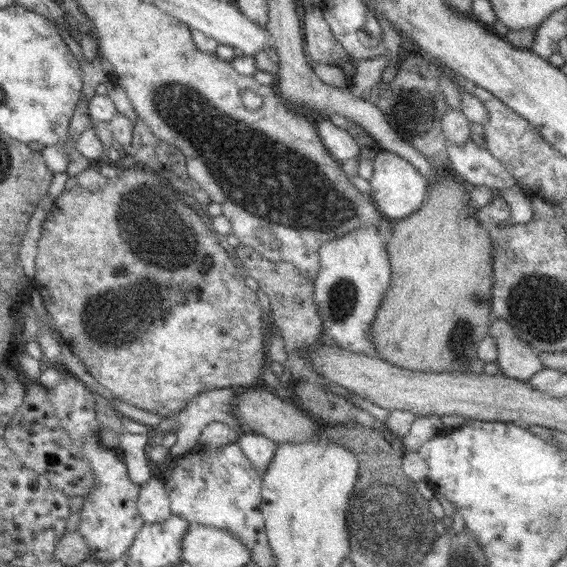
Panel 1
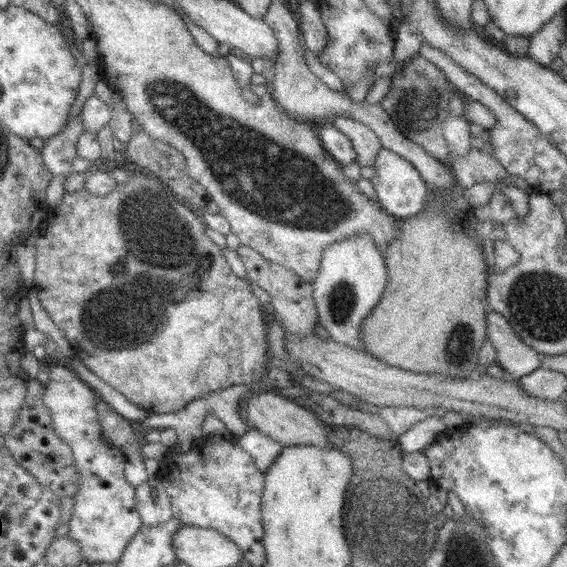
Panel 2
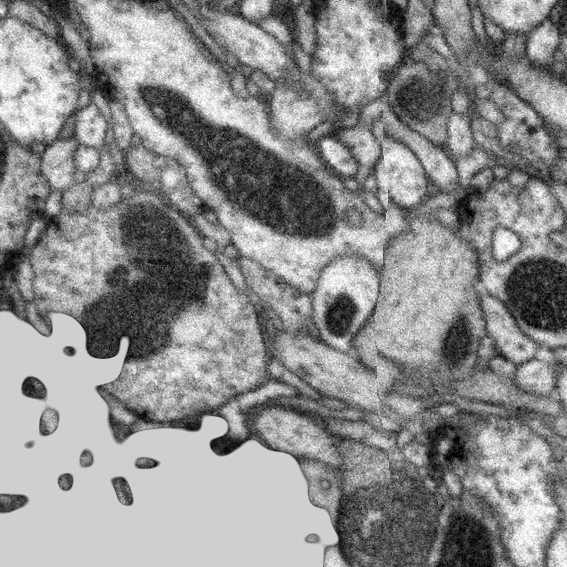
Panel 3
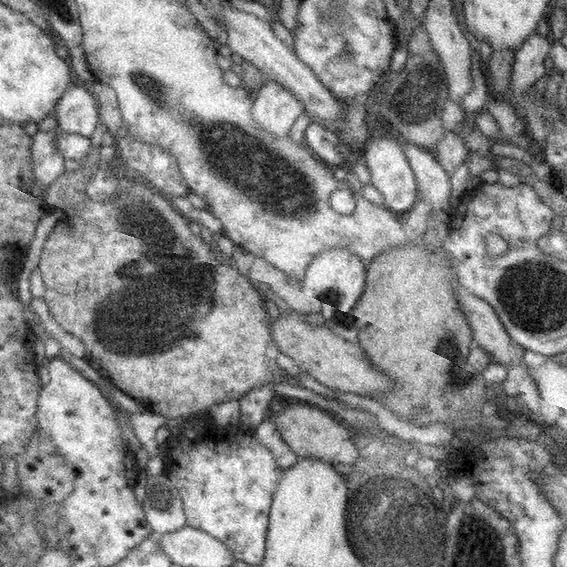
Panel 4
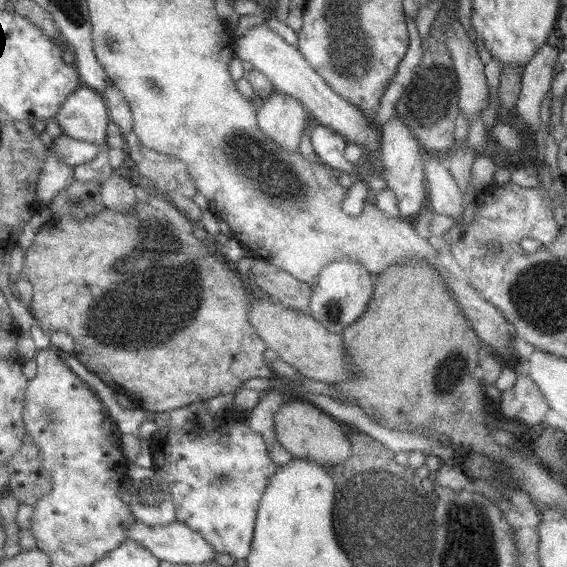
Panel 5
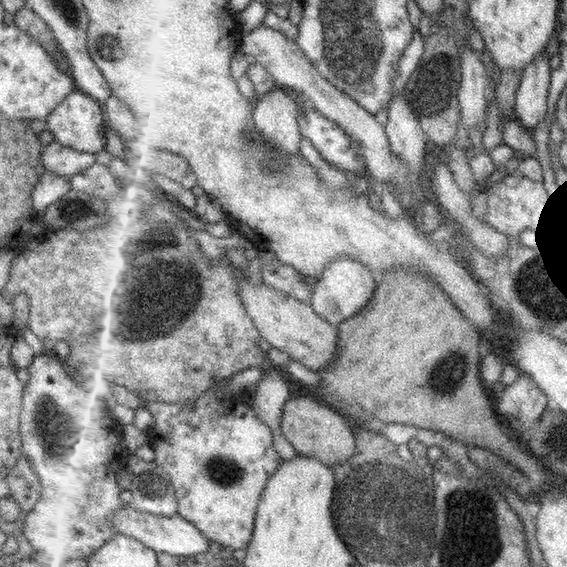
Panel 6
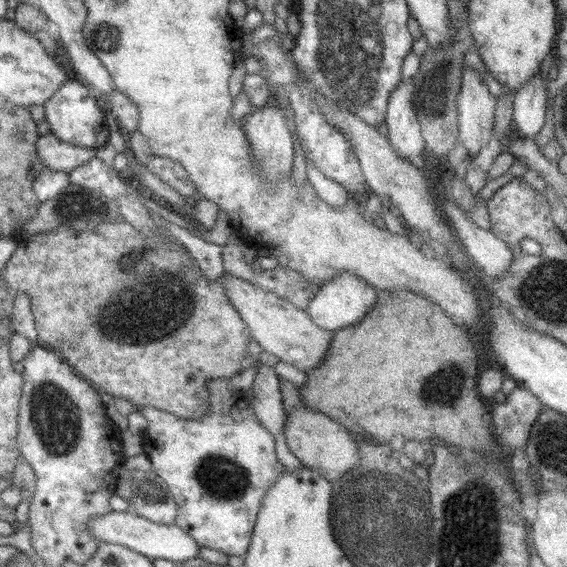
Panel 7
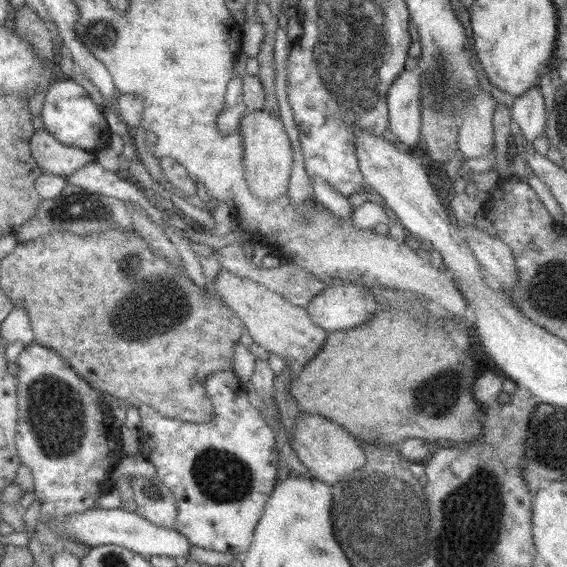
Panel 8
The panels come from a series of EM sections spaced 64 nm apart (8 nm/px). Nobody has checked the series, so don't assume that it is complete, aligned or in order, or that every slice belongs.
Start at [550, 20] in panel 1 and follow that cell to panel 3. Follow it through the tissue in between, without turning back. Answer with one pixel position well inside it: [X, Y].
[542, 43]

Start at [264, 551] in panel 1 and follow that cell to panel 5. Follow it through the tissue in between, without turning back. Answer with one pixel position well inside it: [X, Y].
[217, 469]

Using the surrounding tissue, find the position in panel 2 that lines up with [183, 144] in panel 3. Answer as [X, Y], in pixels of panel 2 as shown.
[183, 134]

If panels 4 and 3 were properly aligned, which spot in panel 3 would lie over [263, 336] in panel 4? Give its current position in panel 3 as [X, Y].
[253, 342]

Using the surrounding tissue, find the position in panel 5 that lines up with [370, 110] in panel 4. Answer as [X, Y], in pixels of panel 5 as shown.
[380, 114]

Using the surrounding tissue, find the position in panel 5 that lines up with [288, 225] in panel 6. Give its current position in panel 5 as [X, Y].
[287, 232]

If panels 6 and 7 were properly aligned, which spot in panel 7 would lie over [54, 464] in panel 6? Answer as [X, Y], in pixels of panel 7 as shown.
[53, 456]

